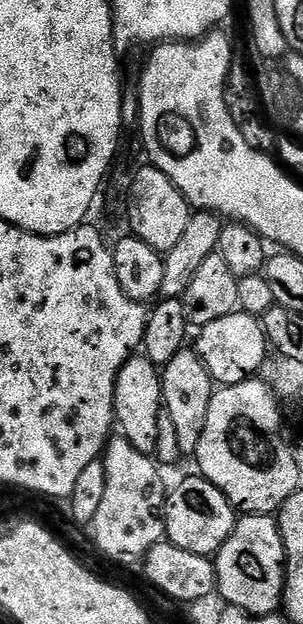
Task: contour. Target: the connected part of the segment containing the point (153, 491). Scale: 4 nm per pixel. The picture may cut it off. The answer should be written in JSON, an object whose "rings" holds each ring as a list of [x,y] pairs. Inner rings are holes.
{"rings":[[[122,437],[109,439],[102,462],[106,469],[106,493],[102,497],[102,506],[98,508],[98,517],[94,517],[90,525],[90,531],[96,538],[97,549],[110,562],[121,563],[124,567],[131,563],[139,564],[150,553],[150,549],[154,549],[154,545],[165,538],[166,486],[160,476],[161,468],[153,456],[138,453],[138,449],[134,449],[134,445]]]}

